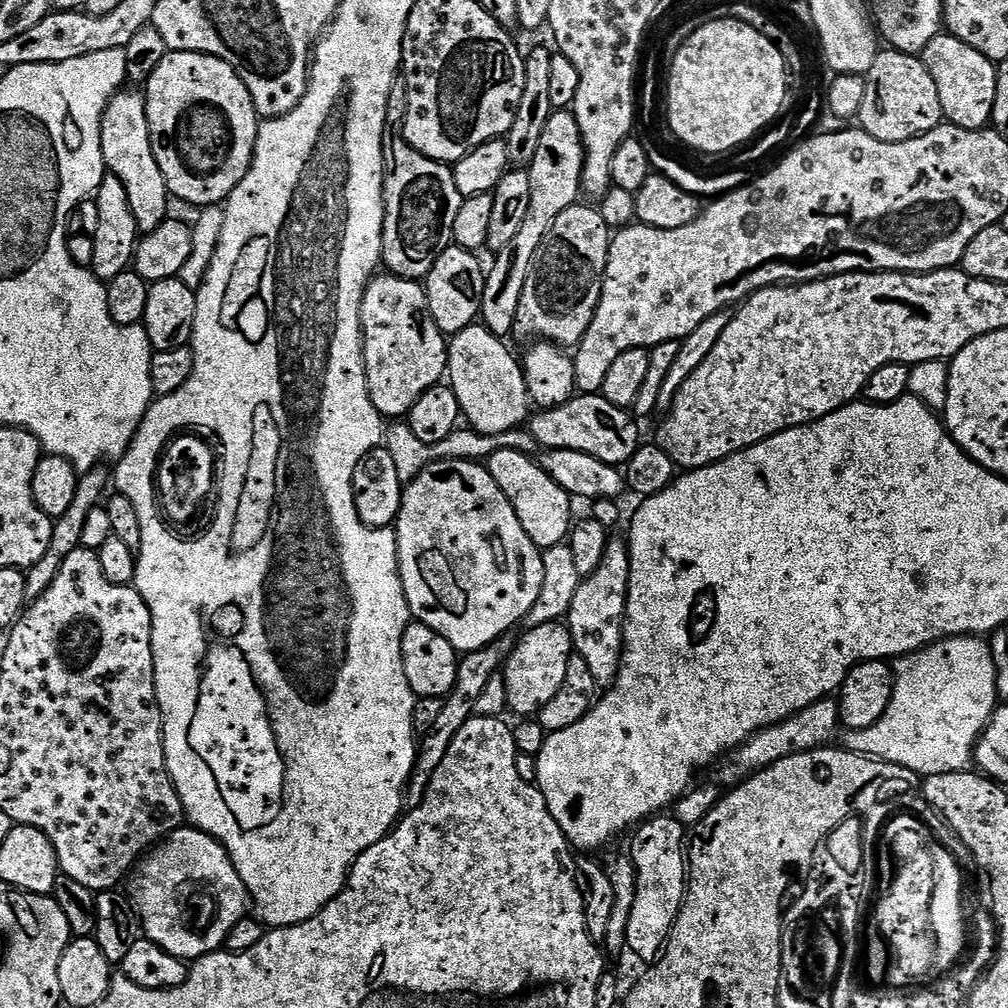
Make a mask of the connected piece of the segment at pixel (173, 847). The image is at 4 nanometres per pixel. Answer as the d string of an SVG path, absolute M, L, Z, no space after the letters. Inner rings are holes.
M181 826L165 836L133 867L127 877L127 895L140 922L143 935L153 940L162 950L177 956L179 960L191 962L200 959L208 952L219 952L224 947L224 937L230 934L234 922L245 919L250 908L248 887L242 882L234 862L228 857L228 851L210 834L198 828ZM220 908L220 929L217 936L204 936L216 920L216 911Z

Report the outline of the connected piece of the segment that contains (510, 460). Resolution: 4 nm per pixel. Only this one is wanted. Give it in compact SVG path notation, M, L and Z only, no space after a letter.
M498 450L493 456L488 457L486 467L494 482L498 482L502 494L510 498L510 506L514 506L514 514L518 514L518 522L522 522L522 530L526 530L530 542L545 550L567 541L574 523L574 500L566 490L562 490L562 486L558 486L558 482L554 482L543 463L536 461L535 464L532 459L527 452Z

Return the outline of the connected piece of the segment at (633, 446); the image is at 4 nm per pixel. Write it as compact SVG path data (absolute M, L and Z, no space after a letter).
M577 394L562 406L537 411L531 417L530 431L541 449L578 450L607 464L624 466L642 443L635 423L637 421L629 409L606 402L604 395Z

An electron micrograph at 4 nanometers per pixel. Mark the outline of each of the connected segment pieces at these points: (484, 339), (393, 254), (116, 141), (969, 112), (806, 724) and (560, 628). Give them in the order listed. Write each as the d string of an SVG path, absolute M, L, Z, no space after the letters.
M482 324L455 333L448 344L449 387L458 398L461 415L473 431L484 436L509 432L529 419L532 403L521 361L510 352L501 337Z
M397 78L390 86L384 127L384 255L382 264L393 276L423 281L434 262L452 244L454 218L464 197L456 185L455 171L449 165L418 154L404 140L402 125L408 102L406 82Z
M121 90L108 101L100 120L100 141L105 169L124 184L126 198L130 198L130 210L134 210L134 222L141 233L149 233L169 219L170 193L166 178L154 158L150 146L150 126L146 114L145 93Z
M951 34L930 38L922 59L926 70L930 70L930 78L934 78L934 86L938 86L938 98L942 102L947 123L966 130L978 130L991 125L994 98L998 90L997 61L986 58L986 54L974 50L974 46L966 46L962 38Z
M825 698L806 706L801 712L782 722L754 733L745 744L731 753L730 759L744 771L744 774L751 774L760 771L761 768L768 768L790 754L811 752L813 748L831 745L835 741L832 739L835 738L836 731L841 731L841 728L839 703L835 699Z
M564 622L537 626L525 631L523 635L517 639L516 649L505 660L502 675L506 682L507 711L513 712L516 718L532 718L540 713L542 706L546 706L546 702L550 702L550 698L554 698L554 694L558 694L562 682L566 682L566 666L570 666L570 658L574 654L574 649L572 635L567 623Z

